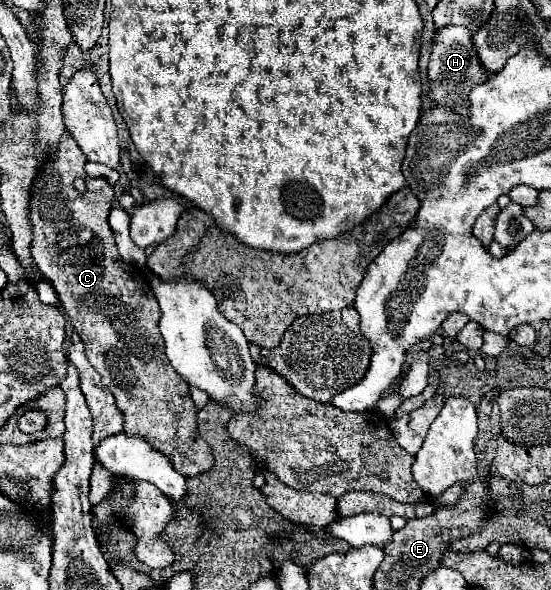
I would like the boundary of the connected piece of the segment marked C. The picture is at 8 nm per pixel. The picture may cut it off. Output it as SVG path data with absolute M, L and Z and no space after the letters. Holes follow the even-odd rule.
M68 132L62 134L62 138L58 140L56 144L56 150L52 154L46 156L42 168L38 168L36 172L36 178L32 182L32 190L30 190L30 226L32 226L32 244L30 244L30 252L32 252L32 260L36 264L36 268L44 274L46 280L50 280L50 284L54 286L62 306L64 306L64 312L66 316L70 318L76 334L82 338L84 342L84 350L86 350L86 358L90 360L90 364L98 370L98 374L102 376L102 384L114 394L116 398L116 404L118 408L124 412L124 432L128 436L140 436L144 440L148 440L156 450L160 450L162 454L166 454L170 458L170 462L174 464L174 468L182 474L182 476L196 476L198 472L208 472L212 466L214 466L214 456L210 452L210 446L202 440L202 436L198 436L198 426L196 426L196 414L198 414L198 408L194 406L194 400L190 396L190 390L188 390L188 384L178 378L178 372L174 372L174 368L170 366L170 362L166 360L166 354L164 354L164 340L160 336L160 330L158 330L158 320L160 320L160 306L150 290L150 284L148 280L144 280L144 272L140 268L136 268L134 264L130 262L124 262L116 250L116 242L114 242L114 234L110 230L110 224L108 224L108 212L116 200L116 194L114 194L114 186L104 180L104 178L88 178L86 172L84 172L84 164L86 164L86 156L82 156L82 150L78 148L78 144L74 144L72 136ZM76 178L84 178L86 180L86 194L80 194L76 188L74 188L74 180Z

